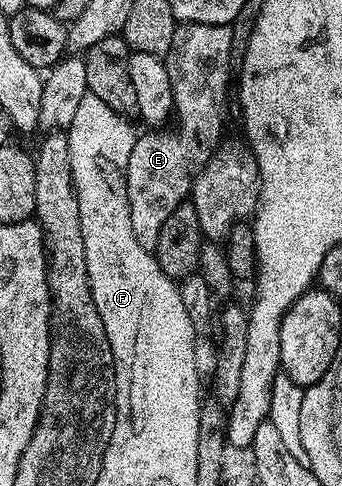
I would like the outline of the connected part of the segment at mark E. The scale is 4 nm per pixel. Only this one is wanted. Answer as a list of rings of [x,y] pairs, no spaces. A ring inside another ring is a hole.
[[[179,23],[172,38],[170,51],[166,53],[166,69],[172,86],[172,109],[174,128],[165,130],[146,130],[135,139],[132,154],[128,158],[126,171],[126,189],[130,195],[130,213],[132,230],[136,230],[136,242],[151,250],[160,238],[160,226],[176,206],[187,203],[190,189],[194,186],[194,177],[199,168],[210,161],[219,147],[222,136],[222,123],[226,120],[226,87],[230,84],[230,55],[232,54],[232,27],[229,24],[184,24]]]

